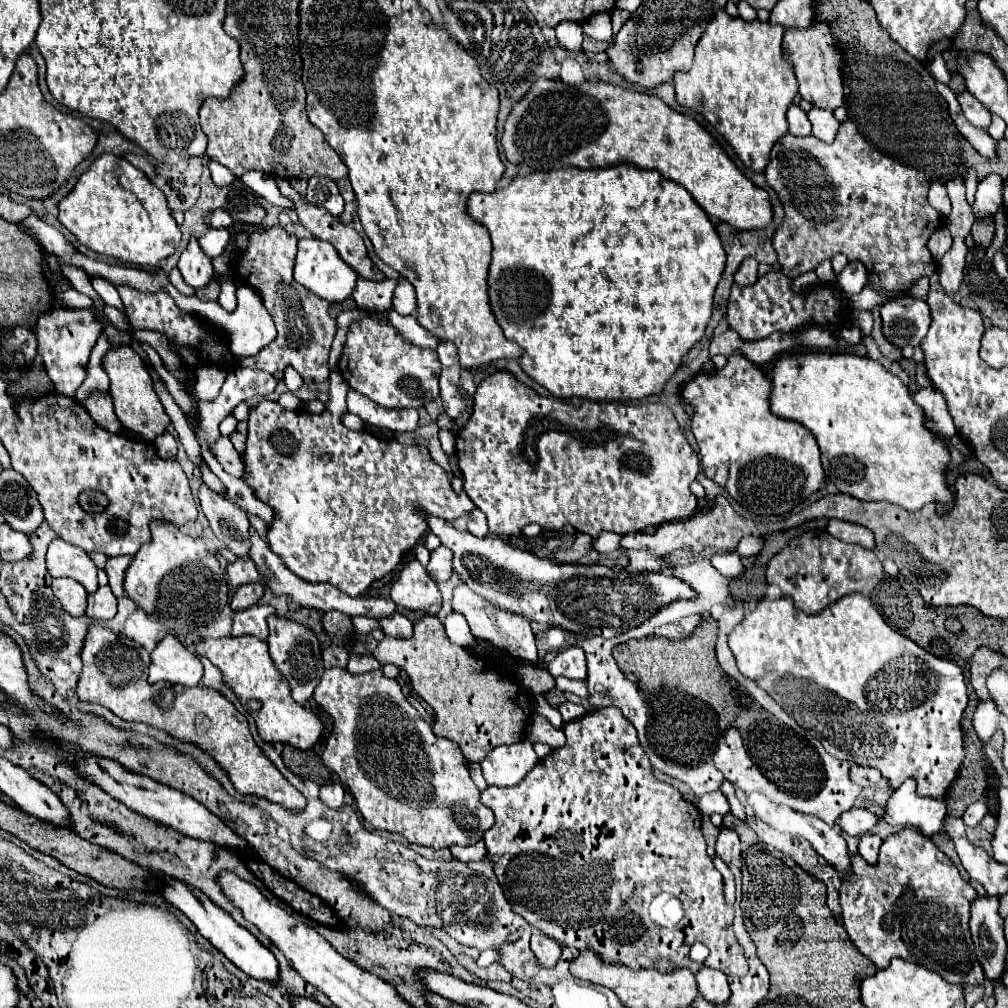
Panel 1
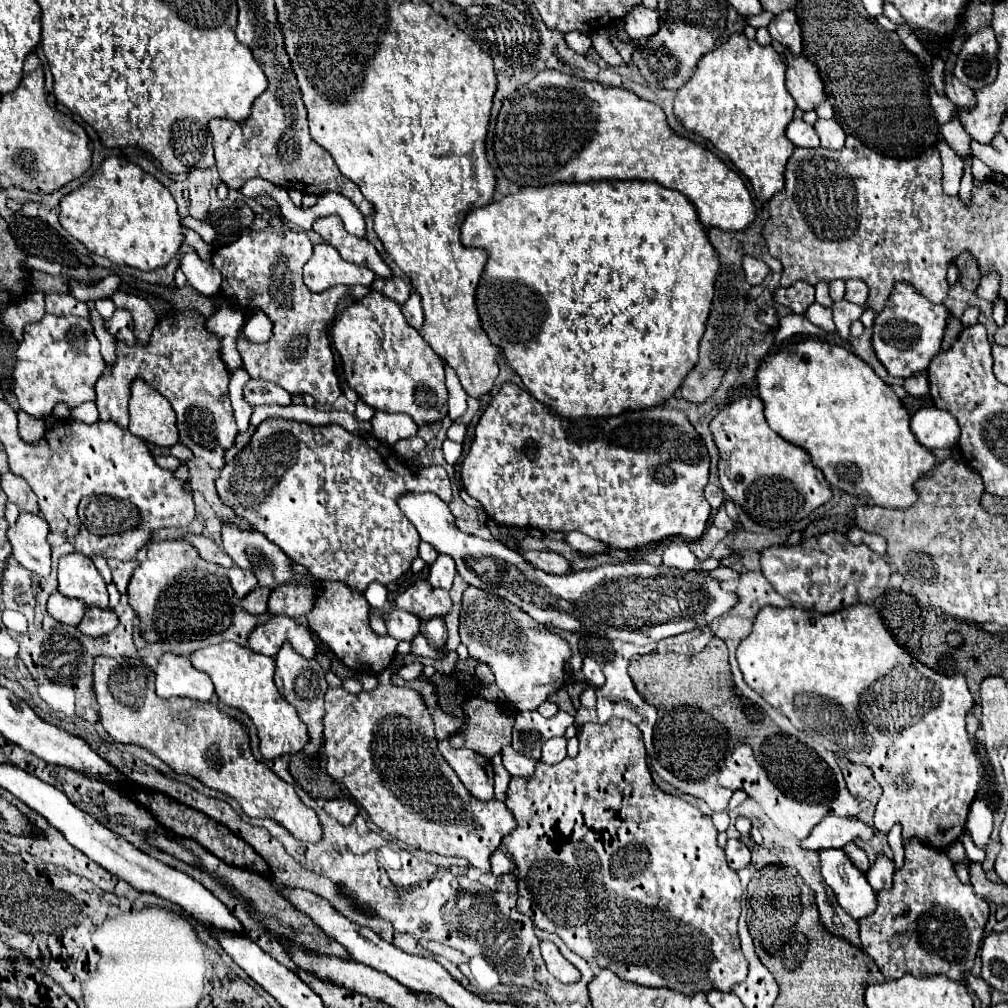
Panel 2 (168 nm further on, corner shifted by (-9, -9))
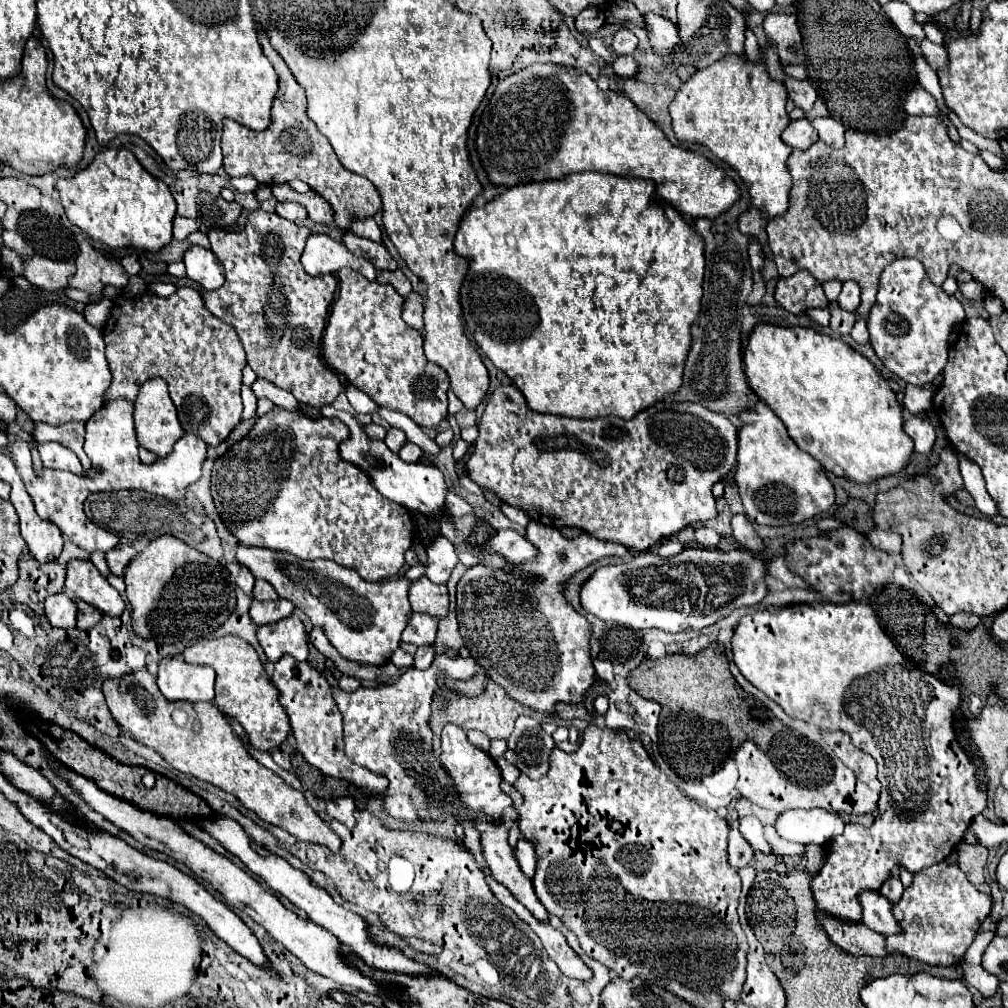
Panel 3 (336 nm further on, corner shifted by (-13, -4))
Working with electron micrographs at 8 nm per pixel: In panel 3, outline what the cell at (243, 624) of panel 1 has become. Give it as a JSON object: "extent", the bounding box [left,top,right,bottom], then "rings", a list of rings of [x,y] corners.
{"extent":[257,615,309,661],"rings":[[[291,615],[277,623],[261,625],[257,639],[269,661],[279,661],[283,655],[293,655],[297,661],[305,661],[309,655],[307,631],[299,617]]]}

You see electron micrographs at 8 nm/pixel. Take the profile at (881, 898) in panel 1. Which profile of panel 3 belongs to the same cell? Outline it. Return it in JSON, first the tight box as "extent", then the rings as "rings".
{"extent":[885,861,991,967],"rings":[[[939,861],[913,875],[913,883],[903,891],[891,911],[901,931],[885,937],[887,953],[899,953],[927,965],[949,967],[963,959],[981,923],[989,917],[991,895],[977,891],[955,863]]]}

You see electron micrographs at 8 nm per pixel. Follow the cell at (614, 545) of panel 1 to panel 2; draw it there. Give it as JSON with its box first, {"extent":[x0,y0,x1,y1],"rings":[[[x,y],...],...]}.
{"extent":[565,532,607,554],"rings":[[[571,532],[571,534],[567,534],[567,536],[565,536],[565,542],[567,542],[573,550],[587,550],[587,552],[601,552],[601,554],[607,550],[607,546],[605,546],[603,542],[597,542],[597,540],[589,538],[589,536],[581,534],[581,532]]]}

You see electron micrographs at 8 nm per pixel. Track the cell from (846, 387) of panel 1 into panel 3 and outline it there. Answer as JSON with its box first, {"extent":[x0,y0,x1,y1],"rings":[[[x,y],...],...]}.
{"extent":[743,325,915,483],"rings":[[[757,325],[743,347],[743,371],[749,387],[763,399],[771,411],[783,421],[791,439],[799,449],[815,457],[827,471],[855,483],[871,483],[889,475],[901,473],[915,449],[909,435],[903,431],[903,407],[889,387],[889,381],[873,363],[851,349],[841,339],[817,333],[809,327],[775,327]]]}

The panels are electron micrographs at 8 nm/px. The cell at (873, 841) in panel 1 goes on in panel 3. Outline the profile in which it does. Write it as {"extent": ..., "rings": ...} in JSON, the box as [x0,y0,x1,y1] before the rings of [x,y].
{"extent":[881,877,903,903],"rings":[[[889,877],[883,885],[881,885],[881,895],[885,895],[887,899],[891,899],[891,903],[897,901],[897,897],[901,897],[903,893],[903,885],[897,877]]]}

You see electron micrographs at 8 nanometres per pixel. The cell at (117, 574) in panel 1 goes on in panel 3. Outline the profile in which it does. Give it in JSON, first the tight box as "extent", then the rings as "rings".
{"extent":[107,543,137,577],"rings":[[[121,543],[121,545],[117,545],[115,549],[107,551],[107,565],[109,565],[111,573],[123,577],[123,575],[125,575],[125,567],[129,565],[129,561],[131,561],[135,555],[137,555],[137,549],[131,547],[131,545],[125,545],[125,543]]]}

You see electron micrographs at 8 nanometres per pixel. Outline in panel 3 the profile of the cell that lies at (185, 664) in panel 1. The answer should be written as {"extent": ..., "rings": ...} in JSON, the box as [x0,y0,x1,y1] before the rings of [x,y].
{"extent":[157,657,215,701],"rings":[[[165,657],[159,661],[157,685],[167,701],[213,701],[215,671],[209,665],[189,665],[183,657]]]}

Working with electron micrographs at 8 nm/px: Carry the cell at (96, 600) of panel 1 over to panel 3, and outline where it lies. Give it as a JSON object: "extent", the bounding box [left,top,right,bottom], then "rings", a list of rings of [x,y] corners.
{"extent":[77,603,103,629],"rings":[[[77,603],[77,607],[79,607],[79,613],[77,613],[77,627],[79,629],[91,629],[103,619],[101,611],[89,607],[89,603]]]}

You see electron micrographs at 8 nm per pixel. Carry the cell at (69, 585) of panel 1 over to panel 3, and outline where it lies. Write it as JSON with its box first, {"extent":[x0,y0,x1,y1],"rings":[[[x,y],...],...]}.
{"extent":[45,593,77,627],"rings":[[[65,593],[49,595],[45,599],[45,615],[53,627],[75,627],[77,623],[77,605]]]}

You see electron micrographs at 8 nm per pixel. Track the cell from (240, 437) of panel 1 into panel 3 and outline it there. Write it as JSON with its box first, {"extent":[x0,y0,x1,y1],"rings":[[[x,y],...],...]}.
{"extent":[227,417,257,445],"rings":[[[251,417],[249,421],[241,421],[235,429],[233,429],[233,433],[229,435],[229,439],[227,439],[227,445],[233,445],[233,443],[237,443],[237,441],[241,441],[249,431],[251,431],[251,427],[255,425],[255,421],[257,421],[257,417]]]}

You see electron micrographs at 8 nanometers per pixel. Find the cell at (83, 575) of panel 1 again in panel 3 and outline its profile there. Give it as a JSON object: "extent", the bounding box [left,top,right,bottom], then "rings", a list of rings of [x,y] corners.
{"extent":[65,559,125,617],"rings":[[[71,559],[67,563],[65,589],[71,597],[97,607],[105,615],[115,617],[123,613],[125,605],[121,595],[109,585],[109,581],[97,571],[91,561]]]}

